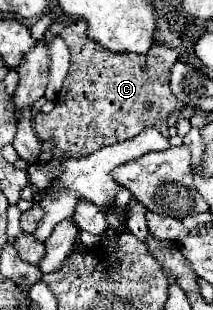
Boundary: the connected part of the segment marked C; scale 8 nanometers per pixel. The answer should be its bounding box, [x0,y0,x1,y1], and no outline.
[30,22,180,190]

